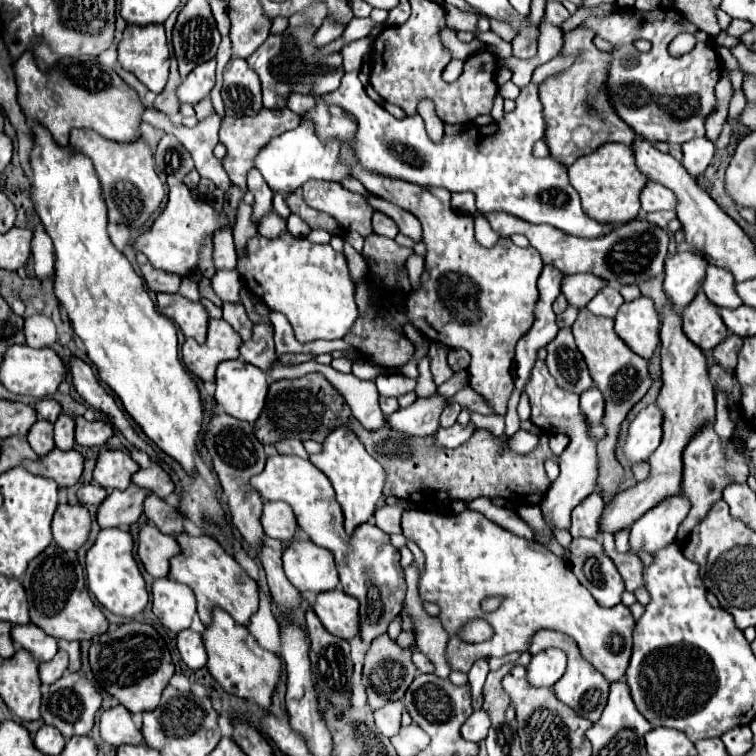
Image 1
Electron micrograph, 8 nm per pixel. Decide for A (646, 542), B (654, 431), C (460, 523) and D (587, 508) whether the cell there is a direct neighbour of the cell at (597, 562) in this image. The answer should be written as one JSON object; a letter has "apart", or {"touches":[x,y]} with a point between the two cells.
{"A":"apart","B":"apart","C":{"touches":[586,587]},"D":{"touches":[586,537]}}

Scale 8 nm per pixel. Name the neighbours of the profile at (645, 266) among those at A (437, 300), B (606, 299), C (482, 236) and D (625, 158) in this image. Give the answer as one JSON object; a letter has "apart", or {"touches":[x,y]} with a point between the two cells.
{"A":{"touches":[538,253]},"B":{"touches":[613,284]},"C":{"touches":[490,225]},"D":{"touches":[630,220]}}

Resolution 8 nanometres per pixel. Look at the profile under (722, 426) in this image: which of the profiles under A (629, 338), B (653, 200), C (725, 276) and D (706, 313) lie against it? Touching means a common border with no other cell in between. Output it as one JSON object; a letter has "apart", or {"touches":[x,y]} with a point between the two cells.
{"A":"apart","B":"apart","C":"apart","D":"apart"}

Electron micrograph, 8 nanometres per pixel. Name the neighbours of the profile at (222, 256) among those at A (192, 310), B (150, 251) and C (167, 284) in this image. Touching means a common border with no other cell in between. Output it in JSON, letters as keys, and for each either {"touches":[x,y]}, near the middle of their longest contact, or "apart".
{"A":"apart","B":{"touches":[220,229]},"C":"apart"}

